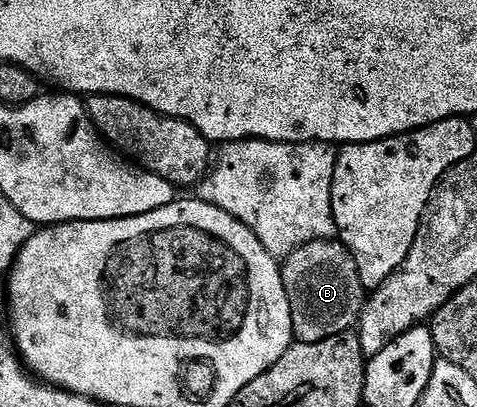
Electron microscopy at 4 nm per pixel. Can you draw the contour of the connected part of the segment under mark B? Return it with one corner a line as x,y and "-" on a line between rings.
311,241
300,249
295,249
288,257
283,258
282,272
284,286
292,312
292,331
297,342
318,343
330,339
339,333
347,333
360,320
360,311
366,300
366,287
360,278
358,263
354,255
346,248
343,241

